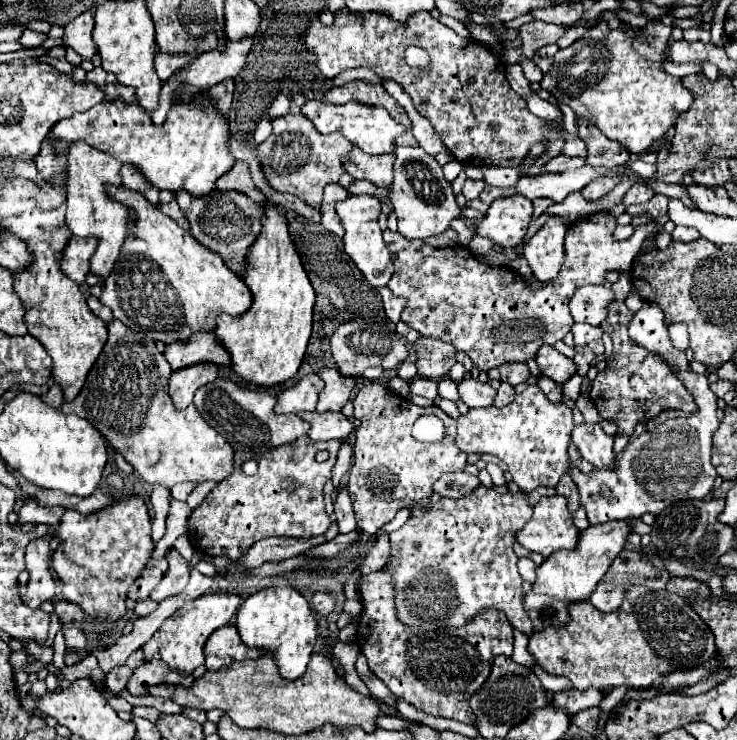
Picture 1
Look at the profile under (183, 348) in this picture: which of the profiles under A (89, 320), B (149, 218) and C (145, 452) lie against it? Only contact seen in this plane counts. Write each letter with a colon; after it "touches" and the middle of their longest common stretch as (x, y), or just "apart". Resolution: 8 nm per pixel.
A: apart
B: touches (191, 336)
C: touches (166, 361)

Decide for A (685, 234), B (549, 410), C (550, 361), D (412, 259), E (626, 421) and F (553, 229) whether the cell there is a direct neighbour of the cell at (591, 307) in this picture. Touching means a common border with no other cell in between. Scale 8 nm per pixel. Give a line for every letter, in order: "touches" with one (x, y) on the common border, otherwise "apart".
A: apart
B: apart
C: apart
D: touches (573, 294)
E: touches (606, 305)
F: apart

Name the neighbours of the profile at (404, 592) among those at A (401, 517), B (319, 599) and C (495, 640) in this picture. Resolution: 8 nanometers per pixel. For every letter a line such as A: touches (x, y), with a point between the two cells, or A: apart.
A: touches (400, 527)
B: apart
C: touches (440, 627)

